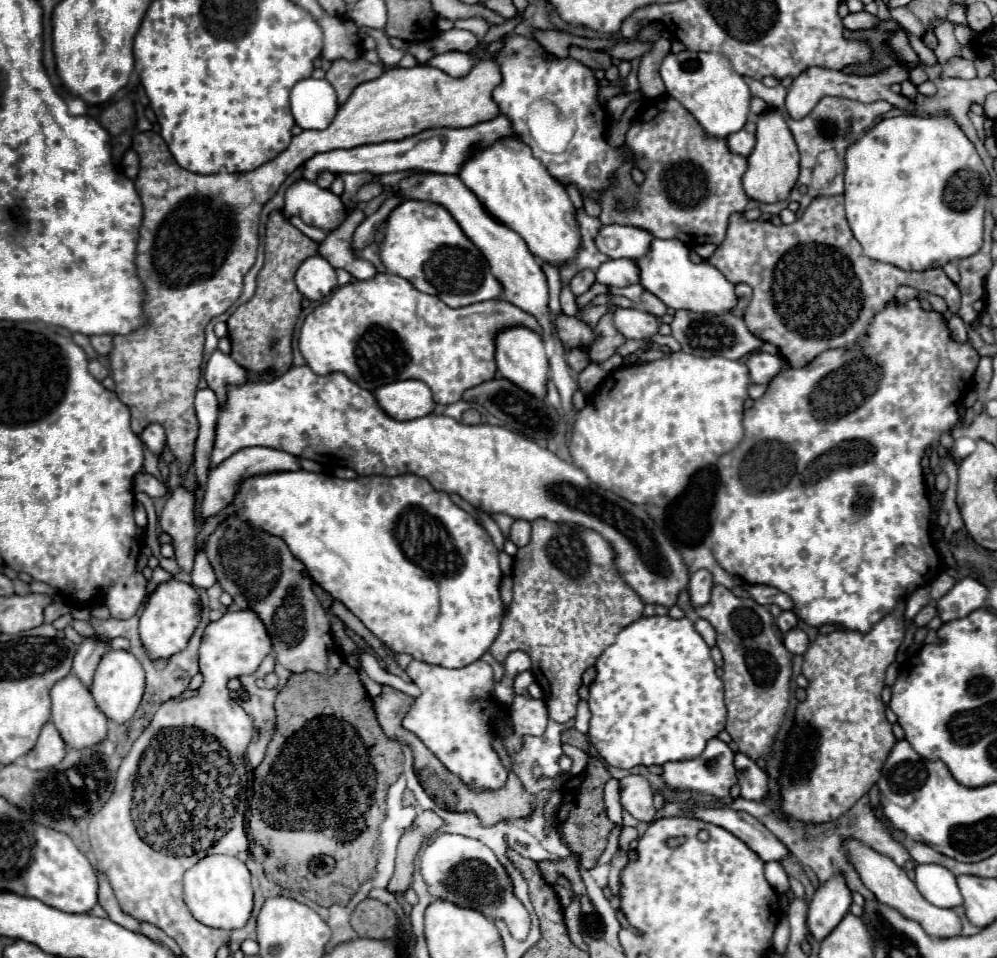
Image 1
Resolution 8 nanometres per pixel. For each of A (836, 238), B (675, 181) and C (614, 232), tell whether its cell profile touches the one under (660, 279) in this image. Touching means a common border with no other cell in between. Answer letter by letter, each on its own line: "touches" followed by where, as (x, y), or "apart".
A: touches (720, 272)
B: touches (673, 238)
C: touches (645, 251)

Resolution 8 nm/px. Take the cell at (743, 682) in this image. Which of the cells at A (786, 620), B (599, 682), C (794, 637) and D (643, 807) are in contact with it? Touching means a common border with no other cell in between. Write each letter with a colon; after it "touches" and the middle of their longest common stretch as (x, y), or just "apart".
A: touches (777, 627)
B: touches (724, 702)
C: touches (785, 646)
D: apart

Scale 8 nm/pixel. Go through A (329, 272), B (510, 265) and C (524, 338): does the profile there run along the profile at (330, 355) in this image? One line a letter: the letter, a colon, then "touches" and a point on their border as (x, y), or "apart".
A: touches (331, 293)
B: touches (524, 311)
C: touches (504, 327)

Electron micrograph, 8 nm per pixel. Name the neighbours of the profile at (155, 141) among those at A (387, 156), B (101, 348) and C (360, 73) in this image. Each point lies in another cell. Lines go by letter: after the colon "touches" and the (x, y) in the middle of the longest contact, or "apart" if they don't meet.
A: touches (402, 138)
B: touches (111, 349)
C: touches (360, 84)

